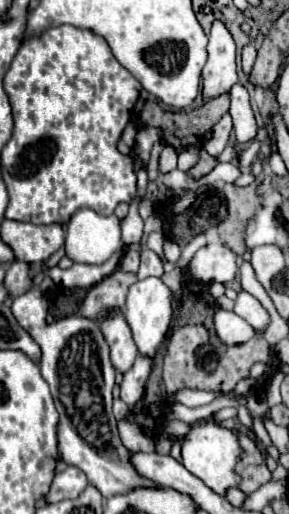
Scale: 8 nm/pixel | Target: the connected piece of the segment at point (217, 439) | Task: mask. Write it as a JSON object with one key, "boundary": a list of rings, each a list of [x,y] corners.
{"boundary":[[[210,415],[204,419],[198,419],[194,423],[190,423],[190,431],[180,439],[182,451],[180,451],[180,463],[198,479],[202,479],[216,495],[226,497],[228,489],[238,487],[240,483],[240,475],[234,471],[236,463],[242,457],[242,449],[240,449],[240,433],[228,427],[222,427],[222,423]]]}

